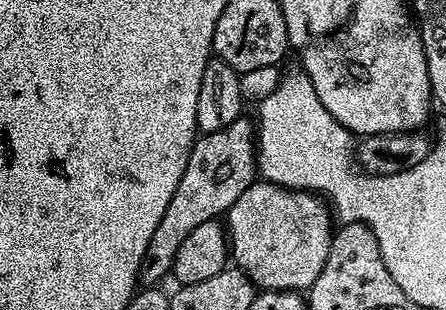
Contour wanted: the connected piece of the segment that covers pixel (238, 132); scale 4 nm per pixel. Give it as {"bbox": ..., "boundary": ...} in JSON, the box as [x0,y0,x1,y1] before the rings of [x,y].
{"bbox":[139,116,257,288],"boundary":[[[241,116],[234,120],[234,124],[218,132],[200,134],[192,143],[190,160],[186,160],[186,172],[182,172],[182,180],[178,180],[178,189],[174,191],[170,204],[166,204],[166,212],[162,212],[162,224],[154,228],[154,236],[150,236],[150,244],[146,244],[139,281],[152,288],[164,277],[167,279],[182,240],[186,240],[198,224],[214,222],[227,215],[234,200],[238,200],[238,196],[242,196],[242,192],[246,192],[248,185],[257,178],[256,127],[251,121],[247,122],[247,117]]]}

